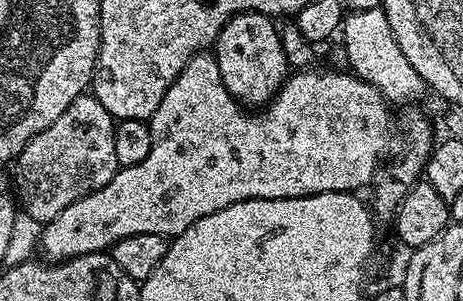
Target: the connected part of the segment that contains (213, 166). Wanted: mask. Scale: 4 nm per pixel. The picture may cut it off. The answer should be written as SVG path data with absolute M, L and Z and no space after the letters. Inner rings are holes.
M214 53L195 54L185 69L179 73L177 80L173 80L169 92L165 92L161 104L157 104L157 112L153 112L153 116L149 120L153 132L153 148L149 148L149 156L145 156L145 160L141 160L141 164L120 168L113 176L113 180L109 180L109 184L105 184L105 188L69 204L69 208L65 208L65 212L61 212L61 216L46 223L42 227L41 252L43 250L44 254L42 257L51 262L66 262L68 258L110 251L112 246L125 240L125 236L141 236L142 234L174 236L185 232L185 228L189 228L197 220L201 220L221 208L229 208L229 204L237 204L254 198L304 198L310 194L324 194L334 190L359 192L362 186L369 185L368 187L370 187L376 181L375 173L379 170L379 161L386 156L387 149L391 146L392 107L381 91L373 88L373 84L358 78L356 74L350 72L342 74L339 70L315 69L303 68L292 73L262 112L252 112L250 109L244 108L231 95L229 88L225 88L225 84L221 80L221 68L217 64Z

